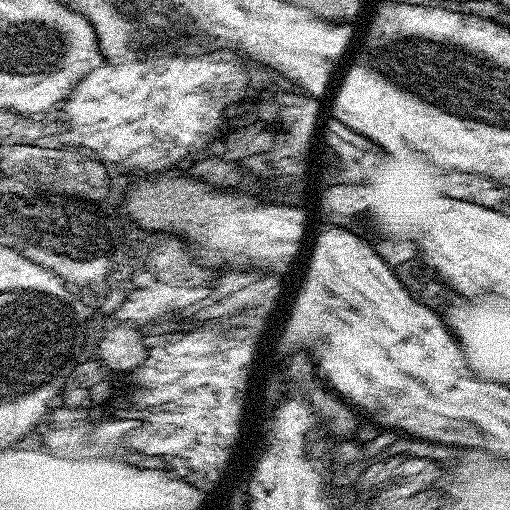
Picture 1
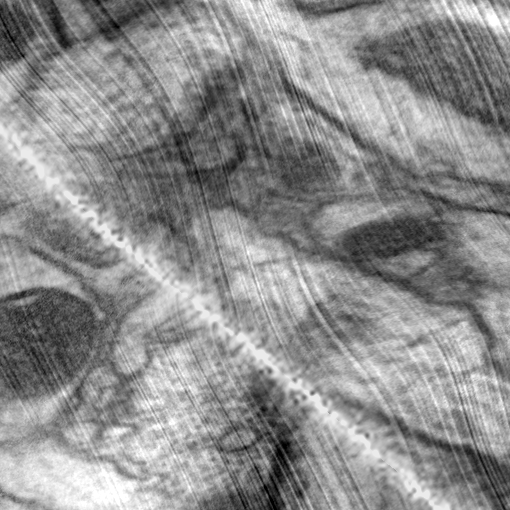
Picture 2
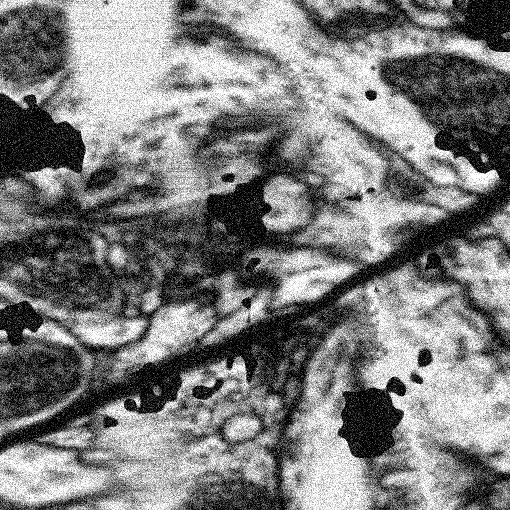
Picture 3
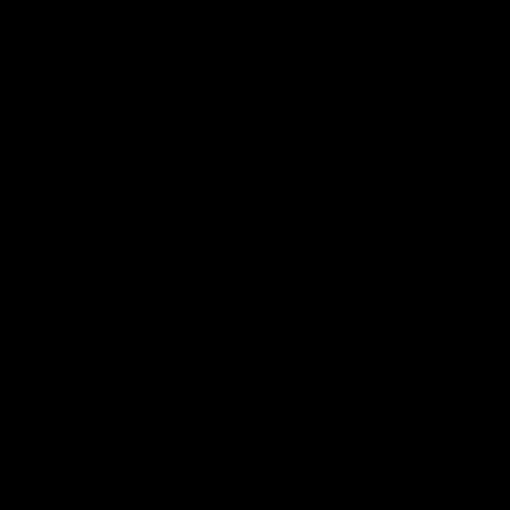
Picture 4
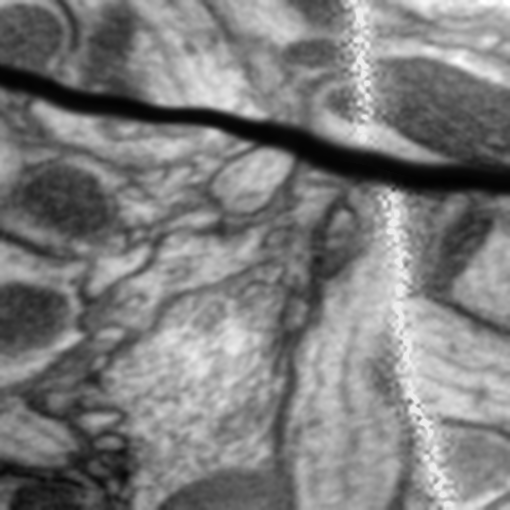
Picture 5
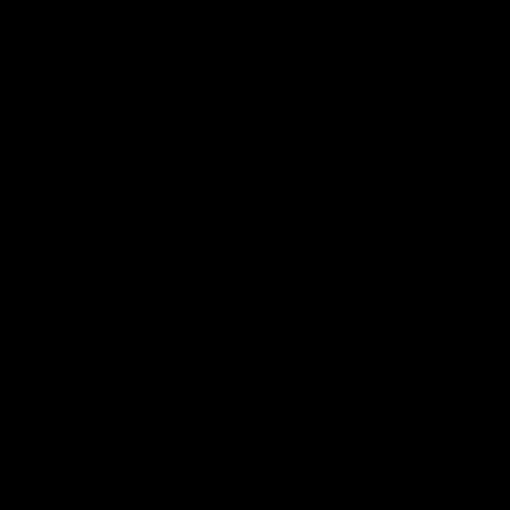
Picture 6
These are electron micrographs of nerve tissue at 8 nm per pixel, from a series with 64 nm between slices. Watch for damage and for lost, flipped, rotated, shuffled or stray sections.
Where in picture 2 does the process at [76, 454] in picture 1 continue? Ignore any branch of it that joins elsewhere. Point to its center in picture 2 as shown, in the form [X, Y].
[81, 438]

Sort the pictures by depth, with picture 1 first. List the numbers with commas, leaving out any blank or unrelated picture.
1, 2, 3, 5

